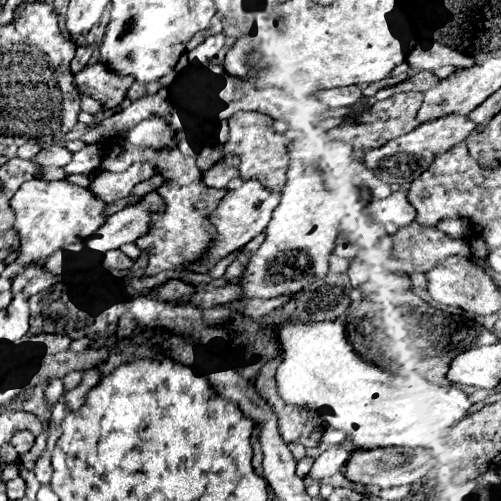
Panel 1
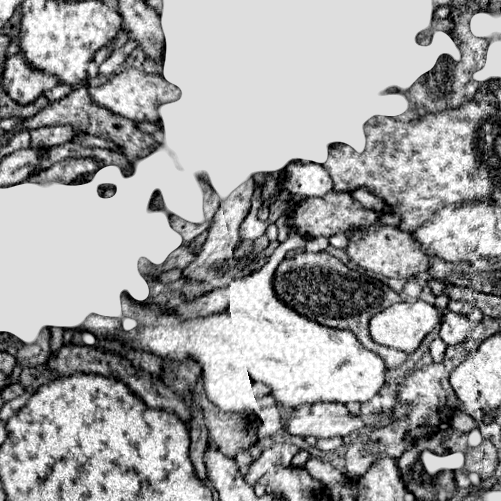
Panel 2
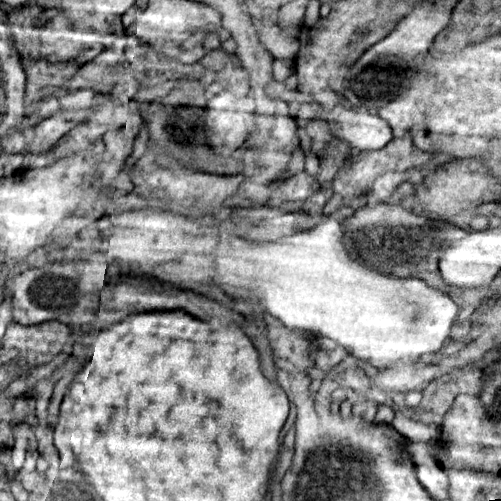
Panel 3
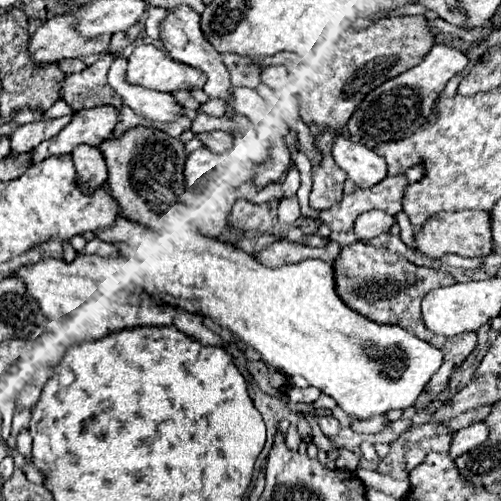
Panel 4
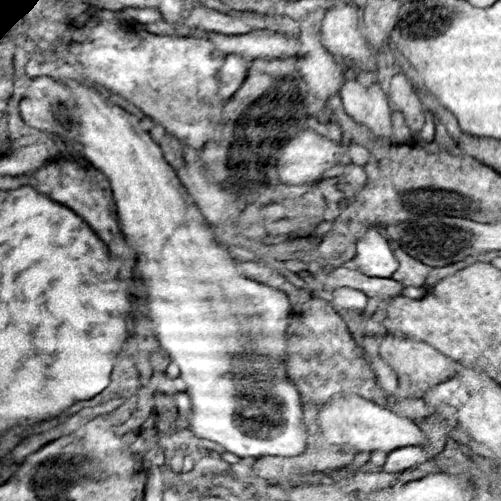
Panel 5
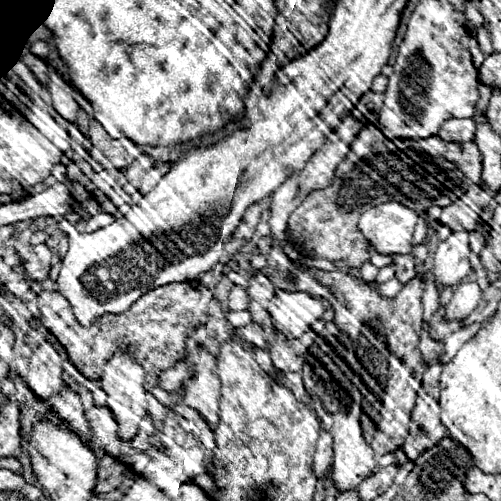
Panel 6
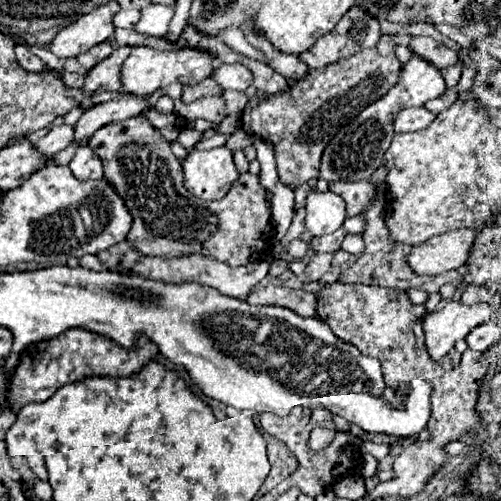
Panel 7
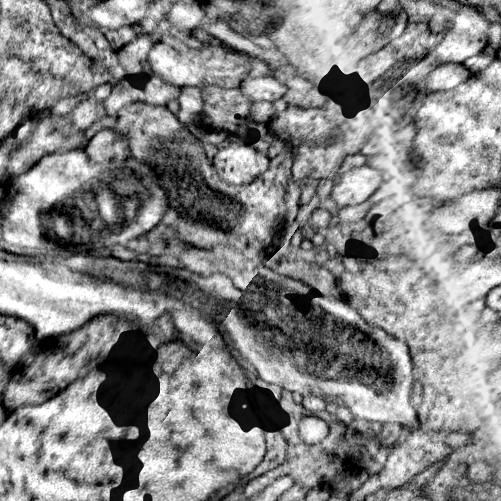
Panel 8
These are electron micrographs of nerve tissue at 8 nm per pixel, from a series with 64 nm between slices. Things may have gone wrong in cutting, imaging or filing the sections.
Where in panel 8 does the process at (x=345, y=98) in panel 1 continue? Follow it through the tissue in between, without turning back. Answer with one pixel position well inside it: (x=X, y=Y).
(x=260, y=89)

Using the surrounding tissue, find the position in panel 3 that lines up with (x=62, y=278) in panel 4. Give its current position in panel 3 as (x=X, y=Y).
(x=98, y=257)

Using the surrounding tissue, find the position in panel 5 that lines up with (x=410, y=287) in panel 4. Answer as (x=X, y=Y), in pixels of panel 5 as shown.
(x=335, y=372)

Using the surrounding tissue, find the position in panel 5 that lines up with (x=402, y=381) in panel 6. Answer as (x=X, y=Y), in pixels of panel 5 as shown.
(x=466, y=179)

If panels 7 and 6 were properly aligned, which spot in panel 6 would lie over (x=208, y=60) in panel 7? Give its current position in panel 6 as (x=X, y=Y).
(x=493, y=284)

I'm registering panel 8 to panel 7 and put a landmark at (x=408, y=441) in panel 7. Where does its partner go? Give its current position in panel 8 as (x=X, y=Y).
(x=401, y=432)

